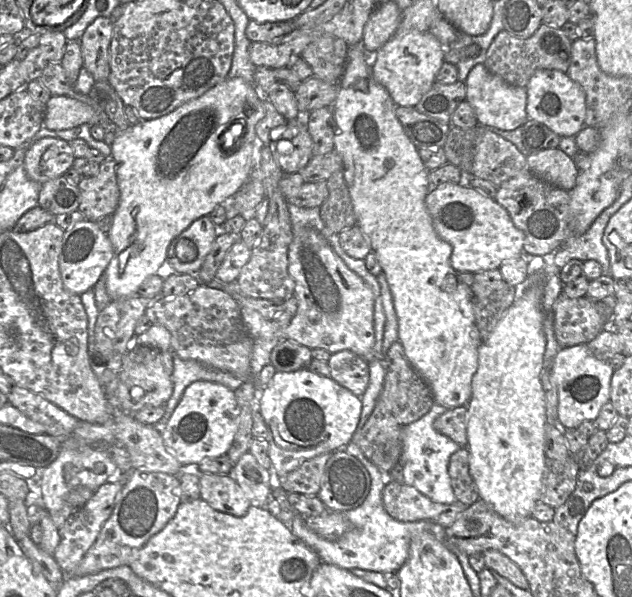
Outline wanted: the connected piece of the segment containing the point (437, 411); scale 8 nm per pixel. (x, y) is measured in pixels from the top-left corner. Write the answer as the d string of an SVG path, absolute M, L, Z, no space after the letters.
M434 403L427 414L411 424L402 426L403 452L400 467L403 472L403 483L416 488L433 502L454 504L457 498L451 486L448 465L451 455L461 447L433 427L435 419L447 410L448 408Z

